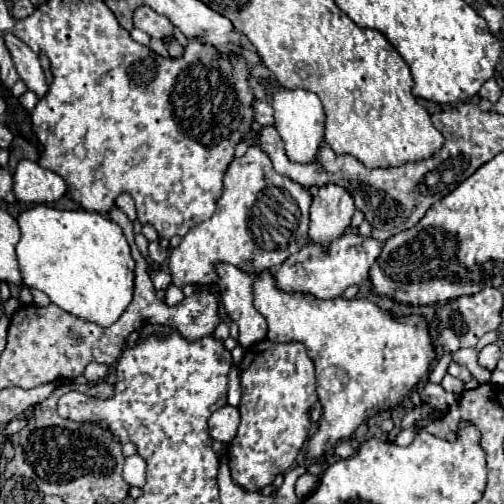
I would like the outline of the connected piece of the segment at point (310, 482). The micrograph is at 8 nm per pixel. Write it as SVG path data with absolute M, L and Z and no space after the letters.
M309 473L301 475L301 477L297 479L297 483L295 483L295 493L297 493L297 497L299 497L299 499L309 497L309 493L313 493L313 489L317 487L317 481L319 481L319 477L315 477L315 475L309 475Z

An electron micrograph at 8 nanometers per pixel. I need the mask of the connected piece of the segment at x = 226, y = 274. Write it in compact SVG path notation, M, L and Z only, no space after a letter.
M217 265L219 293L227 315L239 327L239 345L249 347L267 337L267 321L253 305L253 277L233 265Z

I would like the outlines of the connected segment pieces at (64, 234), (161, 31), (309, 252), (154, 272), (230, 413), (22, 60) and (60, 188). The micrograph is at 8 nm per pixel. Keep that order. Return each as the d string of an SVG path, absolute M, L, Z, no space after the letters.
M35 205L17 217L21 239L15 247L21 283L43 291L61 309L97 325L115 323L133 299L133 269L129 245L121 227L101 213L63 211Z
M141 5L133 11L133 25L145 31L149 37L163 39L173 35L173 23L165 15L157 15L149 5Z
M345 233L337 241L333 241L333 245L329 245L329 249L321 249L321 245L307 243L301 251L293 253L293 257L289 257L279 269L273 271L273 279L275 279L275 285L285 293L303 293L303 295L313 295L317 299L335 299L335 297L341 297L349 285L359 285L369 279L369 269L371 269L373 261L379 257L379 253L381 253L381 243L373 241L373 237Z
M147 265L147 273L149 273L149 277L157 289L167 289L167 285L171 283L169 273L163 273L161 269L153 269L151 265Z
M225 405L209 417L209 435L221 443L231 443L239 427L239 409Z
M5 31L3 39L5 39L5 47L7 47L7 51L15 63L15 69L17 69L21 81L25 81L25 85L33 93L43 97L47 93L49 85L45 81L45 75L43 75L43 69L39 65L37 55L21 39L17 39L11 31Z
M21 159L13 175L13 193L23 203L51 203L63 197L67 185L61 175Z

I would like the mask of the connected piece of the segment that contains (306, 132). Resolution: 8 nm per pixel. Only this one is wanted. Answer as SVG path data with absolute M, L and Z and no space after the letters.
M273 87L273 109L275 109L275 129L279 131L285 151L291 161L295 163L309 163L317 155L319 145L323 143L323 129L325 129L325 111L315 93L303 91L303 89L283 89L283 87Z

